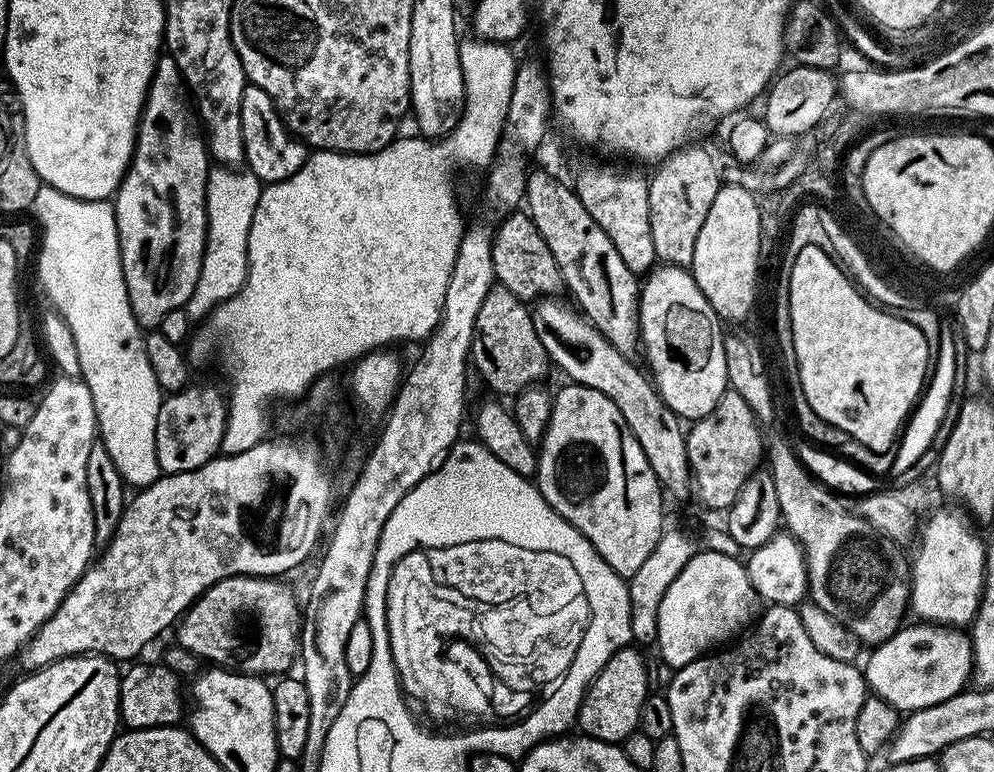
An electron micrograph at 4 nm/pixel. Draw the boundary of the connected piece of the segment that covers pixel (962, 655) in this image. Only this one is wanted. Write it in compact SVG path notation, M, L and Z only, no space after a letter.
M912 623L916 624L902 626L889 640L875 645L869 651L868 665L862 668L871 695L882 698L900 714L954 698L969 687L972 675L972 642L967 631L956 626Z

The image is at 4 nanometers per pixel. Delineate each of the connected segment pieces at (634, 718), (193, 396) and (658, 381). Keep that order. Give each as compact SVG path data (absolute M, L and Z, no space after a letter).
M636 646L619 648L602 666L602 670L590 682L576 715L579 731L595 740L623 745L624 739L640 727L642 702L650 694L648 688L648 664L643 651Z
M189 383L181 392L165 395L160 402L158 410L158 422L156 423L156 457L160 463L161 473L192 472L195 468L211 460L220 452L222 434L226 430L226 418L228 417L228 402L225 393L219 392L212 384Z
M660 264L653 267L645 280L648 281L643 281L640 289L640 342L642 353L644 352L645 358L648 359L647 371L666 406L670 406L670 410L674 410L674 414L679 416L681 421L698 421L710 414L714 406L718 406L718 398L722 398L722 394L730 388L724 349L726 332L725 329L720 329L722 321L710 306L710 302L706 302L706 294L698 290L688 268Z

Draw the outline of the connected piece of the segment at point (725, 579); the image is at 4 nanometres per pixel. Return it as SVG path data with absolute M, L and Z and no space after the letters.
M699 551L674 582L670 582L658 608L656 644L661 658L669 664L669 669L675 670L694 662L713 646L735 641L757 619L756 603L756 588L750 582L747 567L739 559Z

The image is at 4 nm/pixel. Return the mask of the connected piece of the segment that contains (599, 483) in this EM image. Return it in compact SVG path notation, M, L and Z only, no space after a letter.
M571 382L565 385L552 398L552 421L538 444L534 483L548 505L562 514L562 518L569 520L618 575L629 578L641 569L642 562L649 558L666 531L666 496L654 470L650 470L650 462L646 462L646 454L642 454L642 446L638 446L638 438L630 434L630 426L626 426L622 410L618 410L606 394L590 386Z

